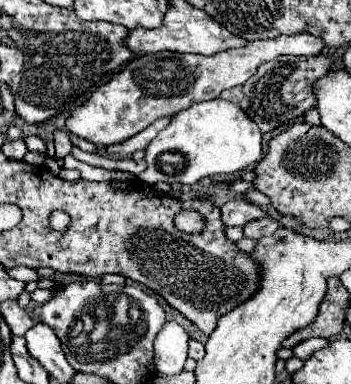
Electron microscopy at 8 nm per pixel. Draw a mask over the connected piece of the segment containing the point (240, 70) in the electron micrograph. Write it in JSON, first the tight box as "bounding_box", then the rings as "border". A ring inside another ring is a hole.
{"bounding_box":[66,32,322,146],"border":[[[298,32],[274,40],[254,40],[246,46],[230,48],[212,56],[158,52],[154,56],[132,58],[106,84],[98,86],[82,106],[72,110],[72,114],[66,118],[66,130],[96,146],[110,146],[142,132],[162,116],[172,116],[190,104],[218,98],[222,90],[244,84],[264,62],[284,54],[318,56],[322,50],[322,38],[310,32]]]}

